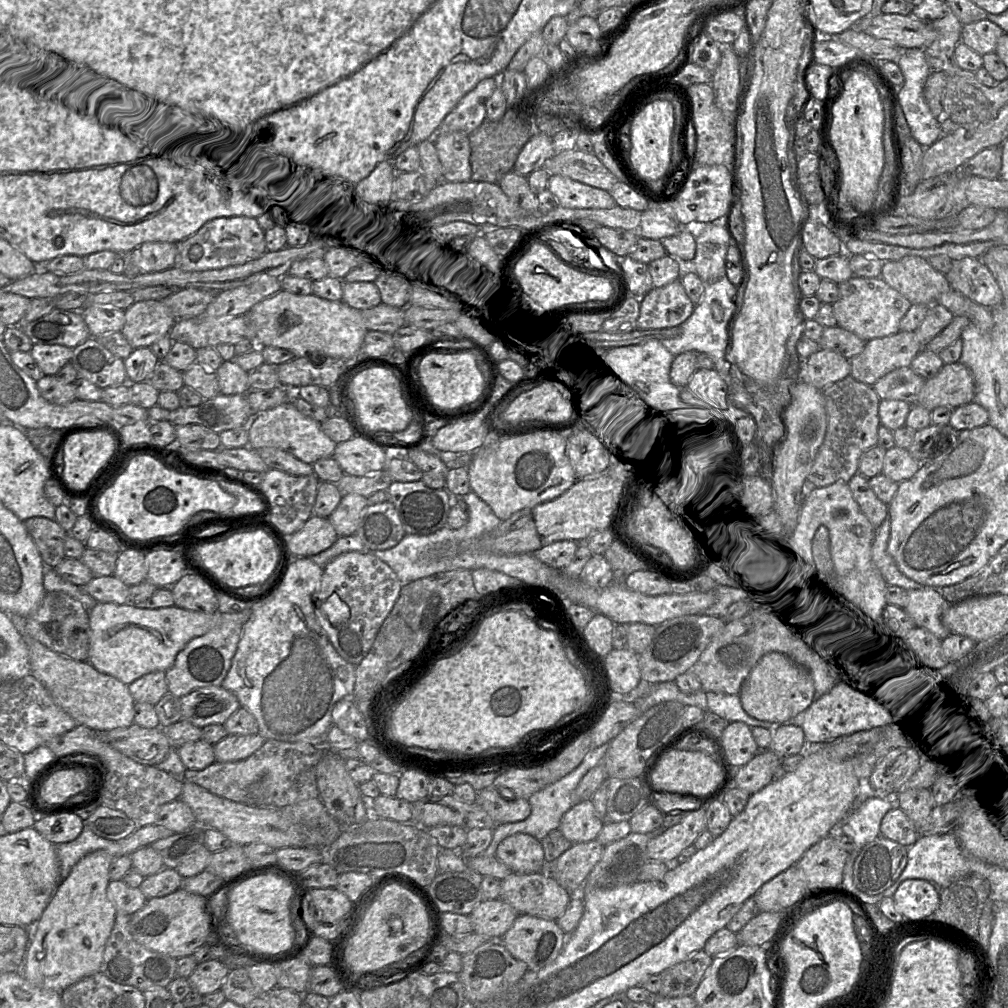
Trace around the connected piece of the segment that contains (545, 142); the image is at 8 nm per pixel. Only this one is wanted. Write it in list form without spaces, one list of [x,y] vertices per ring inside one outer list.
[[[534,133],[520,151],[513,171],[527,177],[533,171],[546,167],[553,156],[552,138],[545,134]]]

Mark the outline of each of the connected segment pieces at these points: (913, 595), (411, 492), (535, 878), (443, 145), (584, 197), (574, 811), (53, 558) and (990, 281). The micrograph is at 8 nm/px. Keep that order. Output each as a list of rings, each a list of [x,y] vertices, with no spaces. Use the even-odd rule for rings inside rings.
[[[920,586],[907,591],[904,611],[919,628],[924,628],[943,640],[950,631],[942,623],[942,615],[949,606],[938,589]]]
[[[419,480],[393,481],[387,491],[407,534],[427,535],[447,526],[454,497],[446,489],[432,489]]]
[[[512,873],[501,881],[500,898],[511,905],[519,914],[528,914],[556,921],[566,911],[572,893],[568,892],[548,873]]]
[[[437,131],[432,139],[442,164],[443,180],[450,182],[471,181],[472,172],[470,166],[470,142],[468,133],[452,132],[448,134],[438,134]]]
[[[550,174],[548,190],[564,208],[609,209],[616,206],[608,191],[583,184],[567,176]]]
[[[591,800],[573,805],[562,817],[559,830],[572,843],[595,840],[603,827],[603,821]]]
[[[32,517],[25,520],[24,525],[47,568],[54,568],[65,558],[64,542],[68,532],[55,520]]]
[[[963,257],[953,260],[952,268],[945,276],[952,289],[980,306],[990,309],[1003,302],[1002,290],[981,258]]]

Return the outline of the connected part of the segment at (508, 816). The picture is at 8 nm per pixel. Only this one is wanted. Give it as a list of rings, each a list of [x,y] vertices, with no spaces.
[[[492,786],[479,791],[476,802],[484,808],[496,824],[522,821],[531,813],[528,799],[503,799]]]

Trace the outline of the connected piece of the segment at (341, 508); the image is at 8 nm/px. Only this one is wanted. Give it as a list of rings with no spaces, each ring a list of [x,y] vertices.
[[[359,494],[343,495],[342,499],[328,517],[339,537],[356,533],[363,511],[368,506],[368,498]]]

